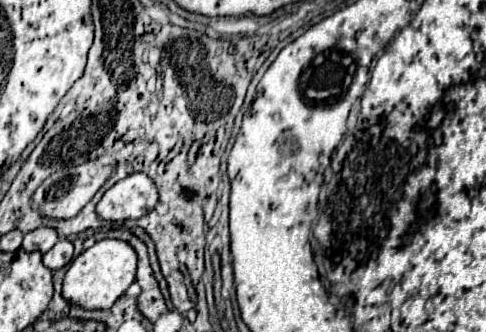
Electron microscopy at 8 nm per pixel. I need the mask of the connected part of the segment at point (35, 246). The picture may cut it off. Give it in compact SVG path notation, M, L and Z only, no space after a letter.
M37 227L33 231L29 231L23 239L23 249L25 251L41 251L47 253L55 243L59 241L57 229L55 227Z

